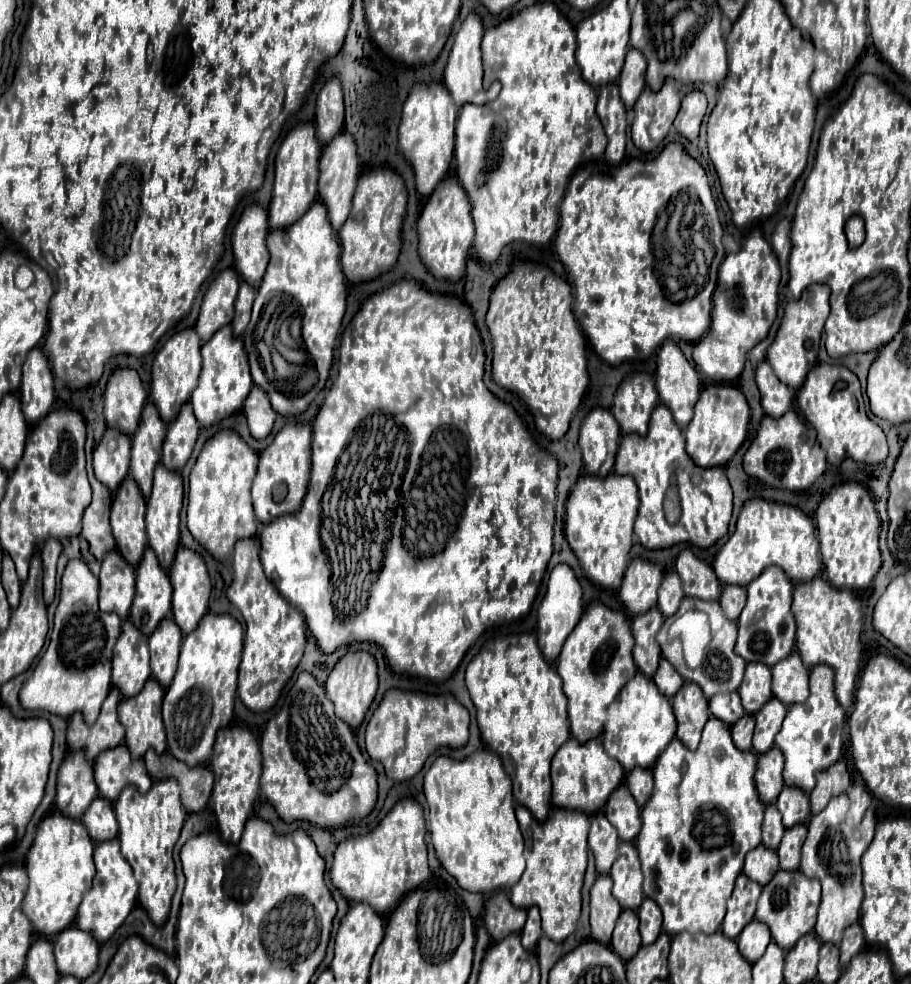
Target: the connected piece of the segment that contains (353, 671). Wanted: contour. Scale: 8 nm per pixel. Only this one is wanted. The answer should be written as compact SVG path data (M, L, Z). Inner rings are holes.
M348 652L334 666L334 670L326 680L326 694L334 702L336 716L344 720L352 730L356 730L364 722L364 716L376 696L376 690L378 690L378 668L368 652Z

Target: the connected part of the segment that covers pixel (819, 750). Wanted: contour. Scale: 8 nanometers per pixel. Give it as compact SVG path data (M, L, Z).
M812 668L810 672L810 696L806 704L792 704L782 722L782 730L776 736L776 746L784 754L784 782L810 794L816 786L816 772L822 772L842 758L842 730L844 710L834 700L834 672L830 668Z

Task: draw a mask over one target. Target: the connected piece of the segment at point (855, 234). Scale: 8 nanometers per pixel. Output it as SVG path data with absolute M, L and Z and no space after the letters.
M854 216L848 220L846 224L846 238L848 238L848 246L850 248L858 248L864 242L864 224L862 218Z

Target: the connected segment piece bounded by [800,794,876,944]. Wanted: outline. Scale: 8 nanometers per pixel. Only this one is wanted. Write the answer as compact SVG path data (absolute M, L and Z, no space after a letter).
M836 796L830 804L808 822L808 838L802 846L802 864L800 870L806 876L814 876L822 882L822 904L818 910L816 936L824 944L838 944L842 940L842 932L860 920L860 904L862 904L862 866L860 858L870 846L874 838L876 818L862 818L858 826L848 826L848 796Z

